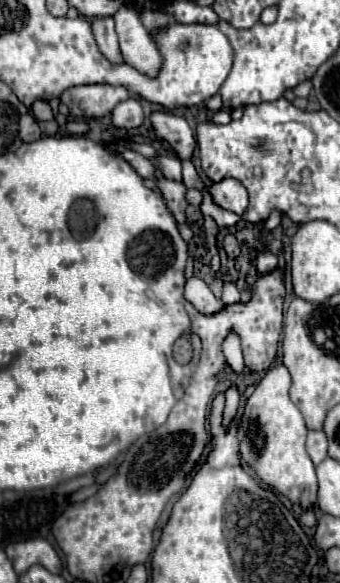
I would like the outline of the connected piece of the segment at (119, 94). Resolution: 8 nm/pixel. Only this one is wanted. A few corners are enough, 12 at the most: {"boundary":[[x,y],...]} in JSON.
{"boundary":[[108,84],[74,86],[60,100],[72,116],[102,118],[130,92]]}

